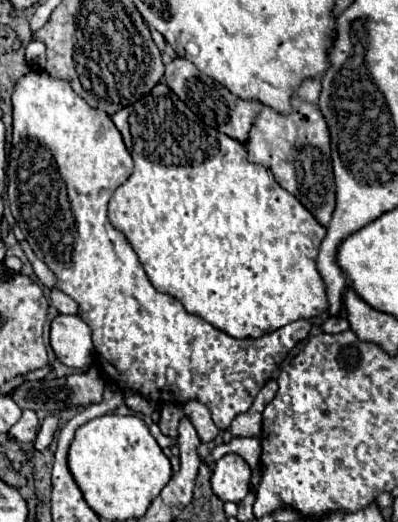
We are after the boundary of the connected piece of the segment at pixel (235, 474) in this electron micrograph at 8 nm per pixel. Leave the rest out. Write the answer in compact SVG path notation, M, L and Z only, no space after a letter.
M223 455L215 461L211 475L211 489L221 501L239 503L249 493L251 469L239 455Z

